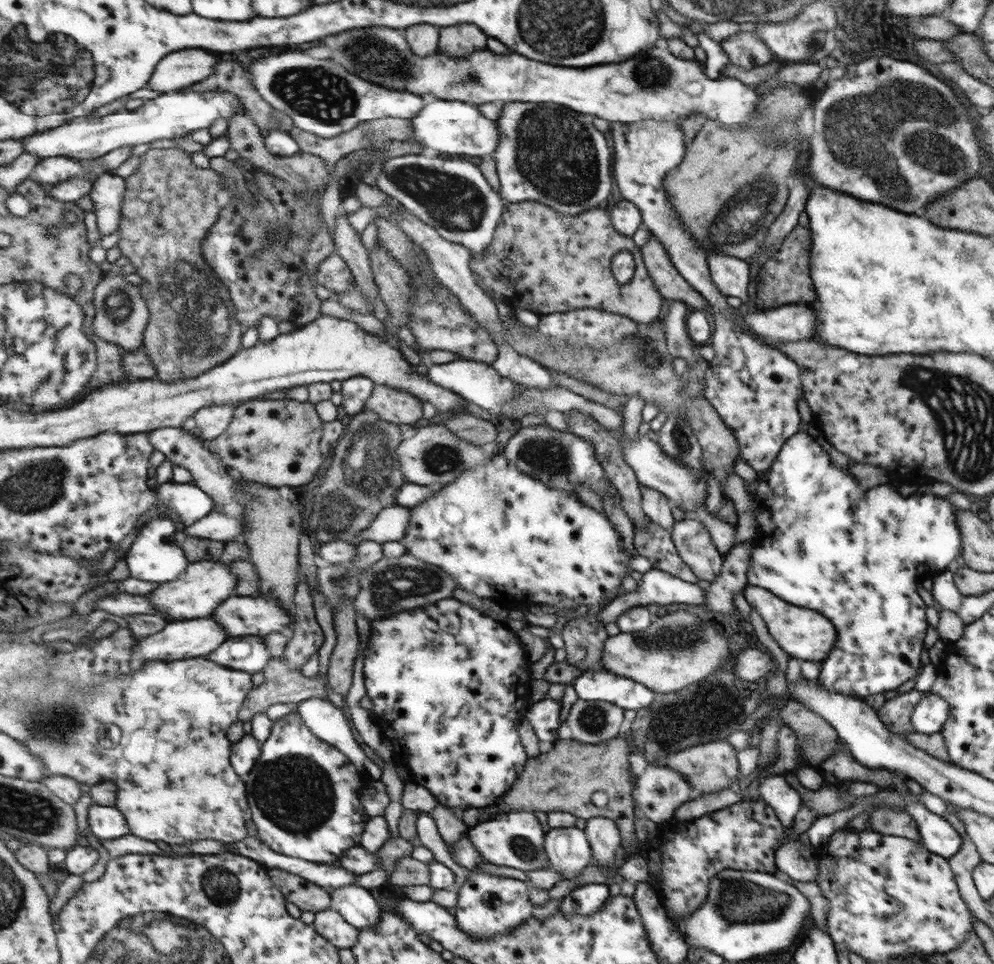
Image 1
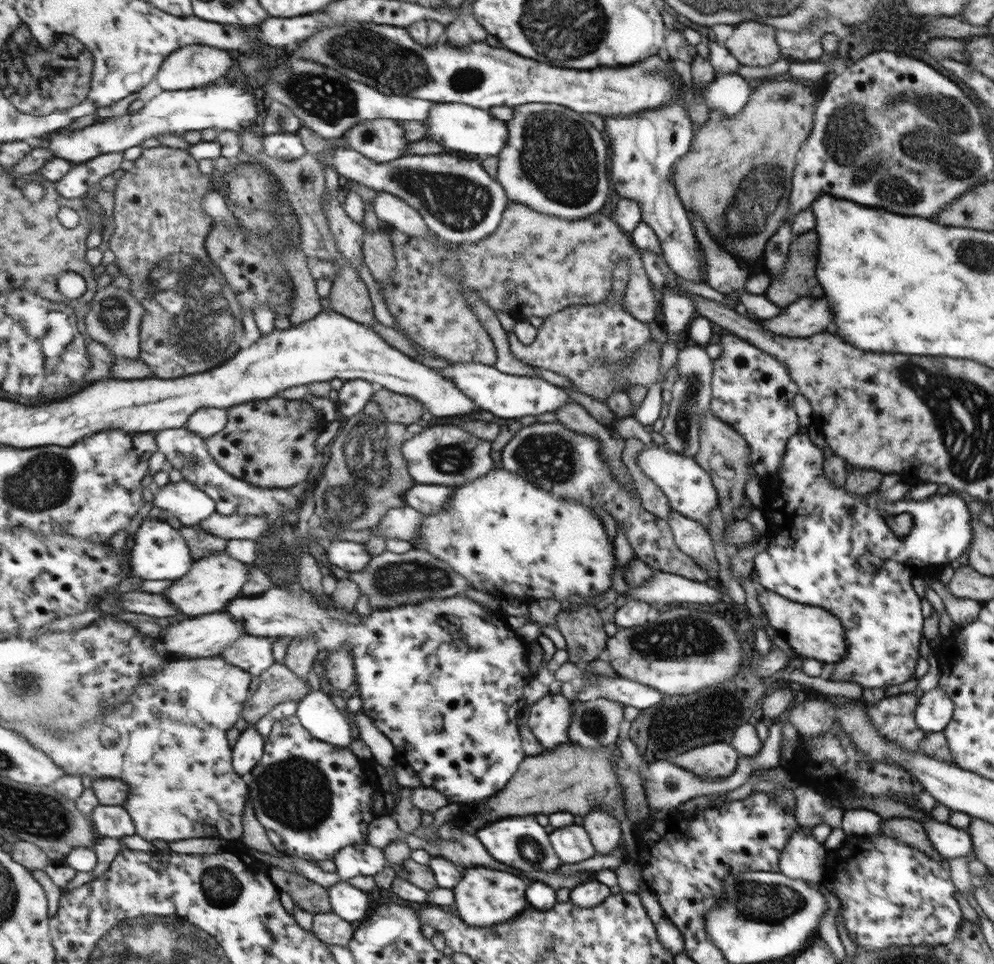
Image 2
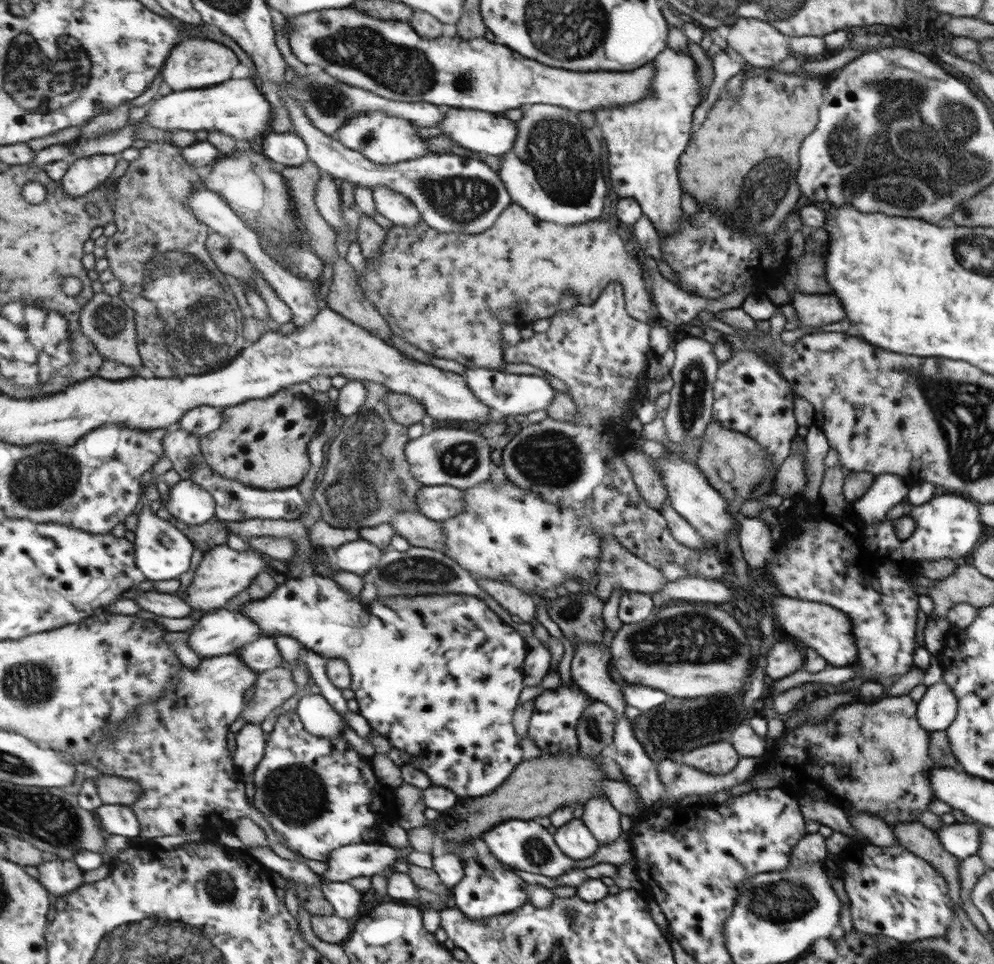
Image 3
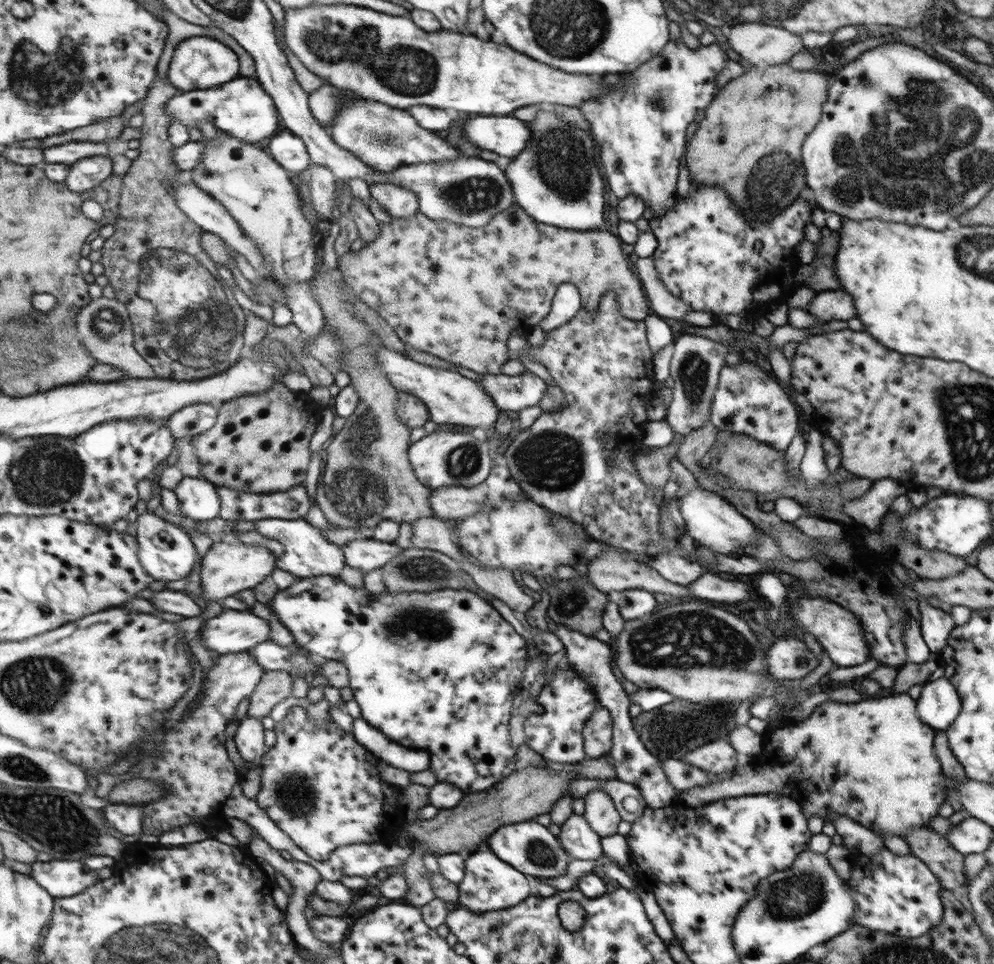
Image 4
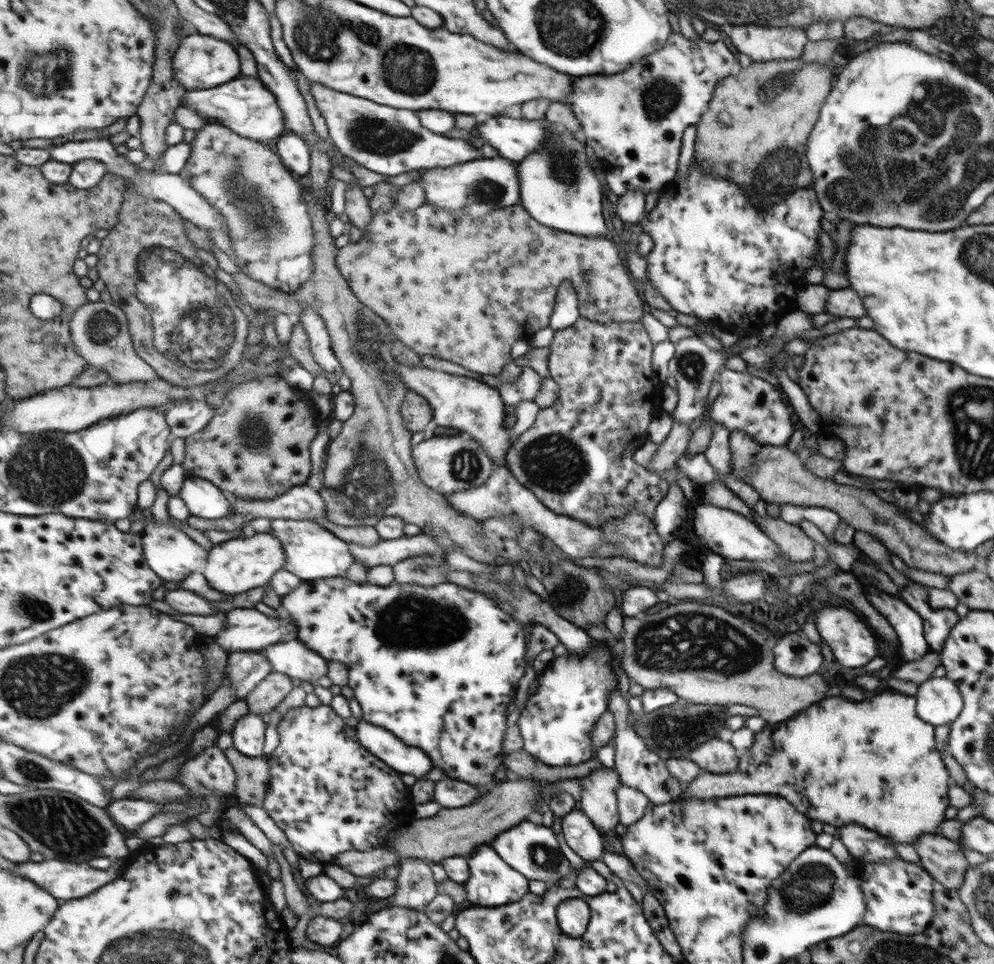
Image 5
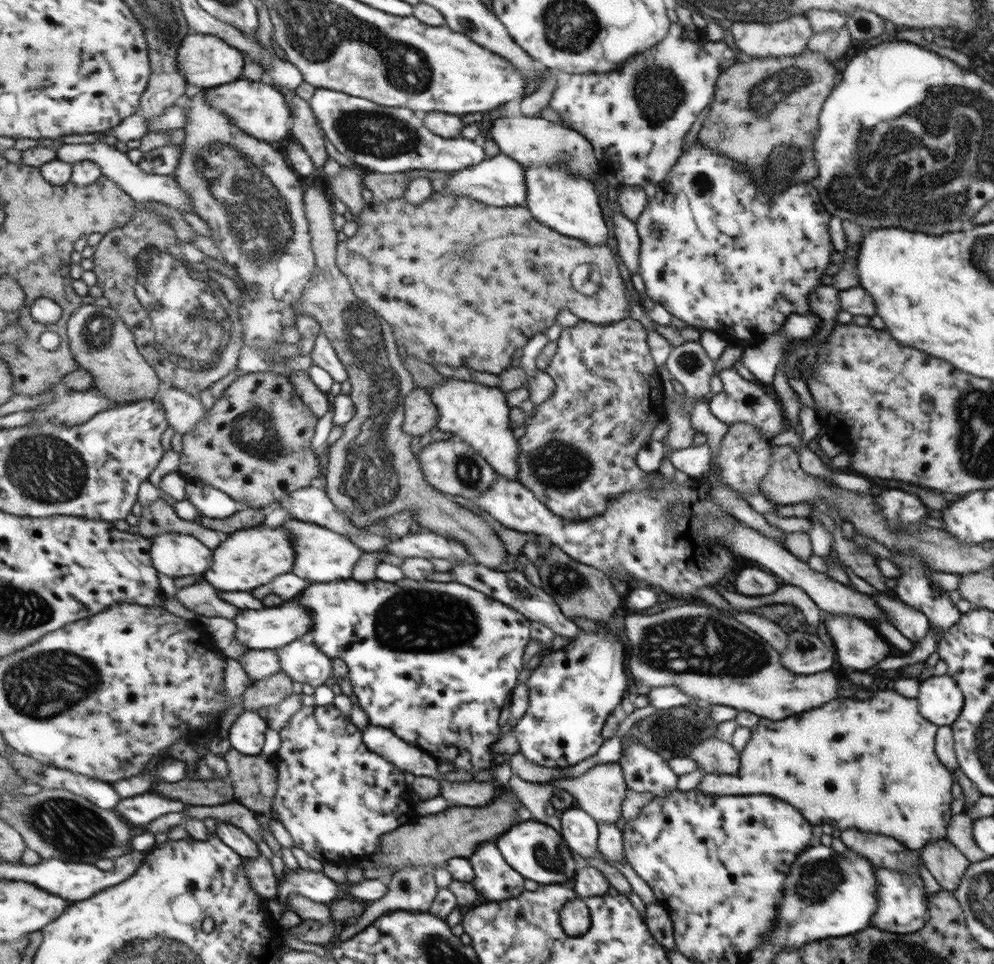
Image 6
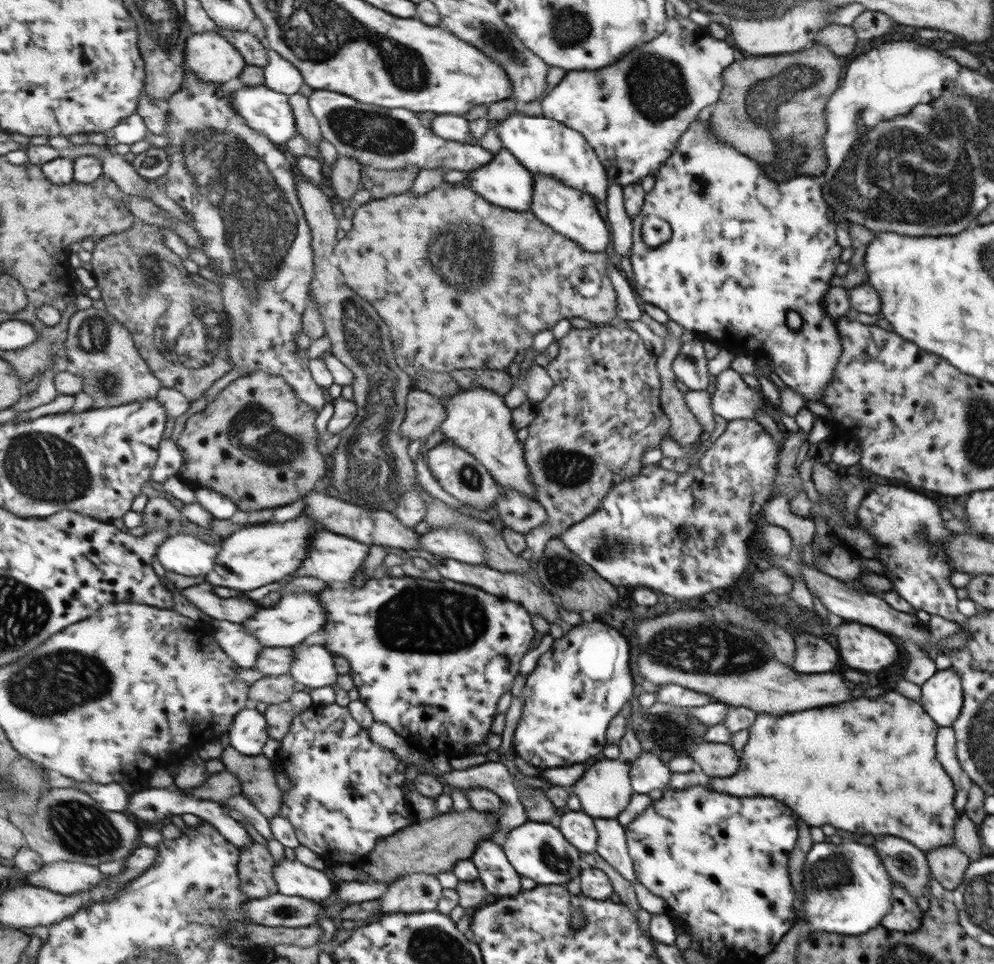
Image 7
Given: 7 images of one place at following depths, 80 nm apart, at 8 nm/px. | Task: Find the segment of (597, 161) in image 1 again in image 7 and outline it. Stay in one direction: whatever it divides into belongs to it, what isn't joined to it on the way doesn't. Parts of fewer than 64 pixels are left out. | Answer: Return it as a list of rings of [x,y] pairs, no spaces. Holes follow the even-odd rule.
[[[534,174],[533,177],[533,199],[530,204],[530,212],[543,224],[549,225],[551,229],[561,236],[575,241],[587,252],[601,252],[605,250],[609,242],[609,232],[601,216],[597,214],[590,194],[583,193],[583,190],[575,189],[574,186],[567,186],[559,178],[548,175]]]

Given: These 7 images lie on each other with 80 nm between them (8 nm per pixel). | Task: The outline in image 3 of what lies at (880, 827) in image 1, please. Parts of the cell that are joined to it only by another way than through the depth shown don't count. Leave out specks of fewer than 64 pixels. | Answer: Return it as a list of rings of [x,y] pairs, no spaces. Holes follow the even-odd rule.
[[[917,821],[894,824],[891,830],[899,845],[922,857],[943,877],[947,885],[947,896],[954,904],[961,907],[960,880],[958,879],[959,858],[942,847],[937,832]]]

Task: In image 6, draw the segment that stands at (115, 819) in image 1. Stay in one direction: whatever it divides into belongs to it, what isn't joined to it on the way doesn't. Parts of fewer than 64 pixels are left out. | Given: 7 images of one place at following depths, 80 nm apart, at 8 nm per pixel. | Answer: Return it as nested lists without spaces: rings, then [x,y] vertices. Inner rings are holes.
[[[145,792],[121,799],[115,810],[127,822],[135,826],[149,824],[163,814],[184,812],[189,805],[180,800],[173,800],[159,793]]]

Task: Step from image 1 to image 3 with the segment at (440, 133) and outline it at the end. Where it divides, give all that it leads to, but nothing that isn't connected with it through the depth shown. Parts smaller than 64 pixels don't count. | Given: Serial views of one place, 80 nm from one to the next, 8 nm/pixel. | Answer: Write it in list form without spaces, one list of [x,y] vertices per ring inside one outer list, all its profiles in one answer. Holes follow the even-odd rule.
[[[455,108],[446,113],[442,126],[444,134],[453,139],[455,144],[469,148],[471,152],[479,152],[489,156],[501,156],[510,152],[514,147],[514,140],[518,138],[518,129],[515,121],[509,120],[499,114],[469,108]]]

